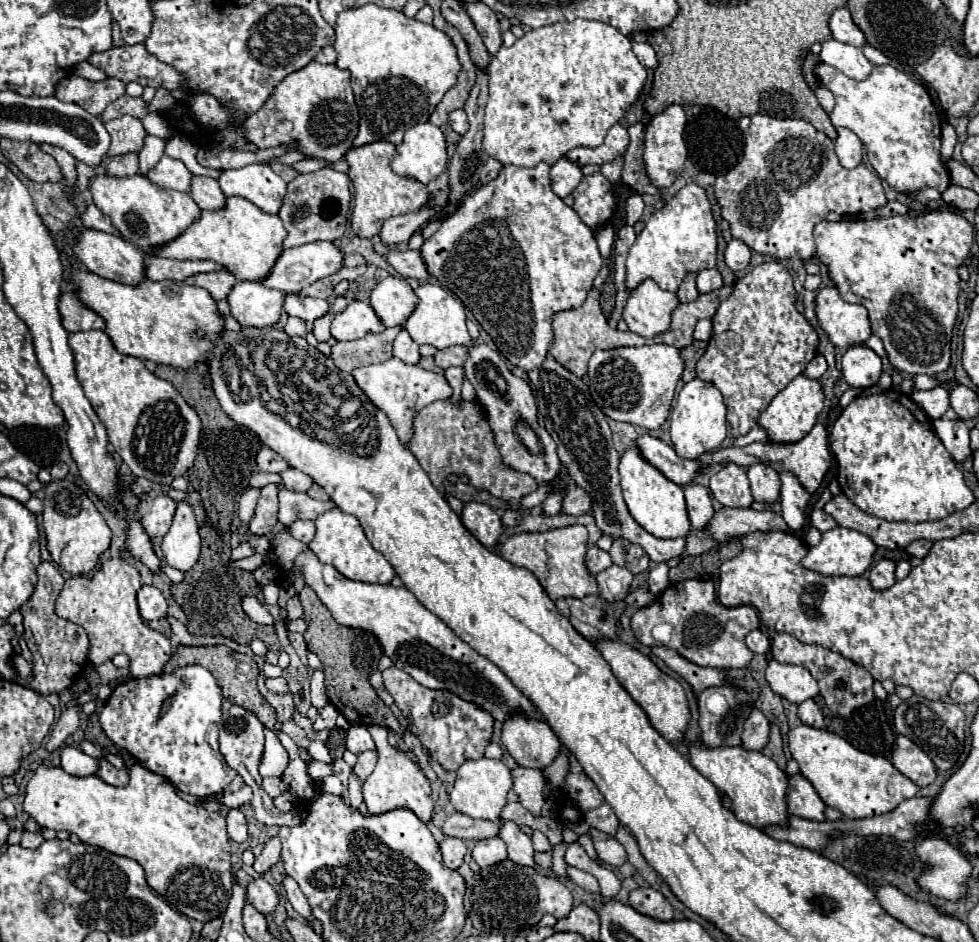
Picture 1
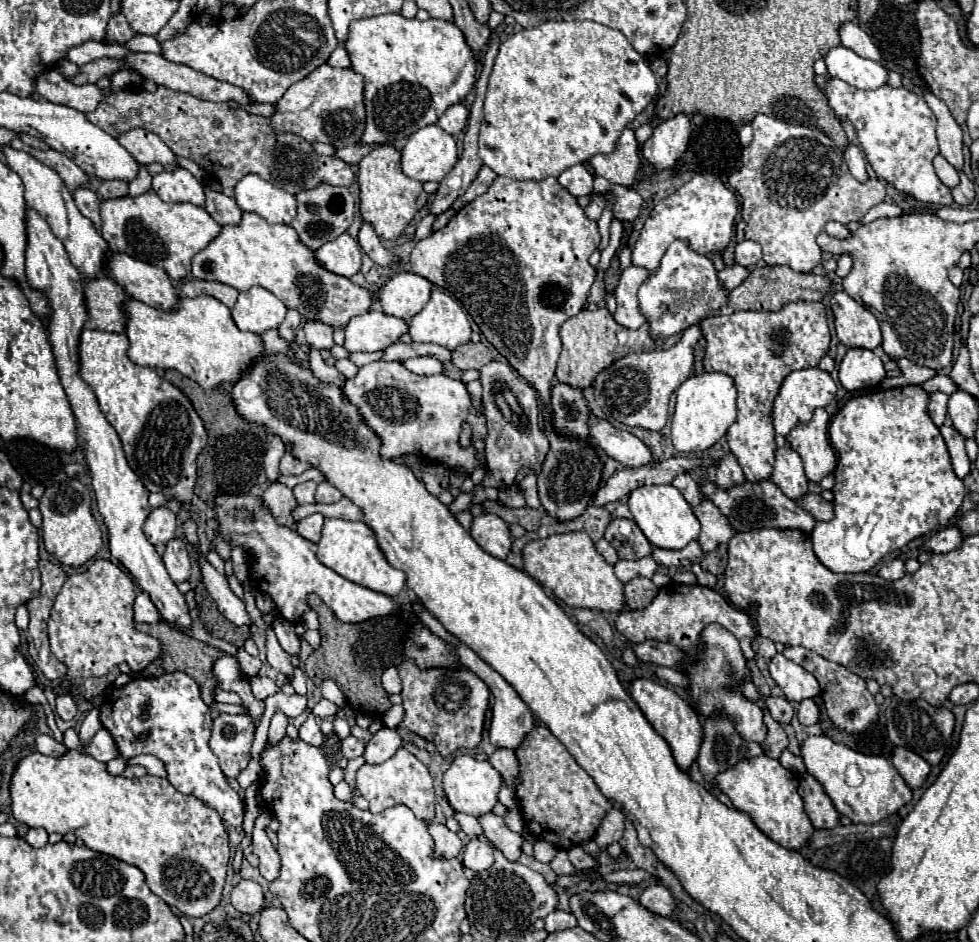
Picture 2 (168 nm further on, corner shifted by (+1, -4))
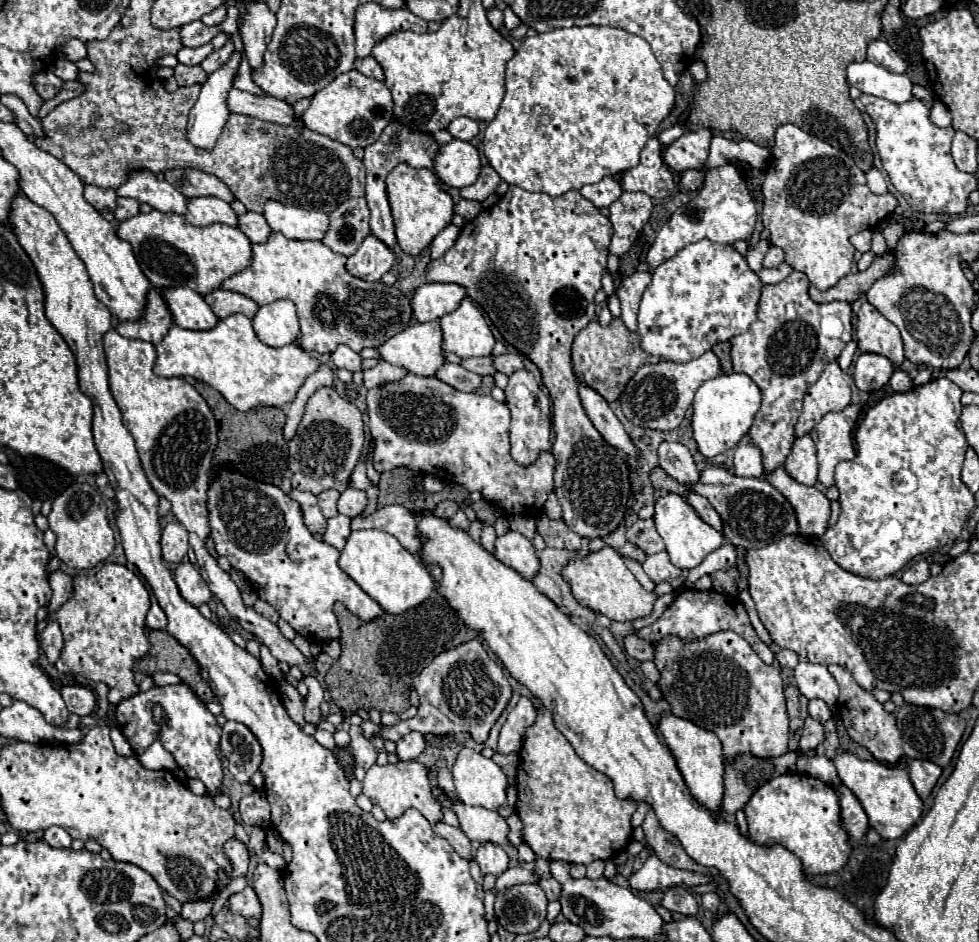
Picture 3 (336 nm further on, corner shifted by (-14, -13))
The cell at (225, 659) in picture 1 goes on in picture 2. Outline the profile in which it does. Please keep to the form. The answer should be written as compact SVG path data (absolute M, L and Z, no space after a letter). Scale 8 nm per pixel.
M165 622L141 624L139 628L141 628L143 632L147 632L147 634L151 634L151 636L155 636L155 638L161 642L161 660L151 662L151 664L143 670L143 676L149 676L149 672L151 672L151 676L159 676L159 674L163 674L163 672L175 672L175 670L187 672L193 680L197 680L203 702L205 702L205 704L213 704L215 700L213 700L213 694L211 694L211 692L213 692L213 688L215 688L217 684L215 684L213 676L211 676L211 668L213 668L213 660L217 660L219 656L223 656L223 652L221 652L221 650L215 650L215 648L211 648L211 646L207 646L207 644L195 640L195 638L191 638L191 636L185 634L185 632L175 630L173 626L165 624Z

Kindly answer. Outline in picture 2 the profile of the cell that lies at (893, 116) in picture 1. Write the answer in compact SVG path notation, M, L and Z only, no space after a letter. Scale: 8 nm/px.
M831 78L823 86L823 92L835 114L853 122L861 148L879 178L919 202L939 206L953 204L951 190L937 178L933 168L933 158L939 154L935 138L937 118L921 94L905 88L893 88L889 84L877 90L859 90L839 78Z

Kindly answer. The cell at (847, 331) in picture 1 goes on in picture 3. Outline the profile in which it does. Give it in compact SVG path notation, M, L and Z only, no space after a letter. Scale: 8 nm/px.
M864 303L858 311L856 341L862 353L884 355L896 367L904 361L900 331L886 317L882 317L870 303Z

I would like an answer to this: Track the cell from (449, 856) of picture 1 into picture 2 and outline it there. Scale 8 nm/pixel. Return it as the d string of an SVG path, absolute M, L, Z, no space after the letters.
M429 824L429 834L435 840L435 856L439 856L439 858L457 858L459 856L463 842L445 824Z

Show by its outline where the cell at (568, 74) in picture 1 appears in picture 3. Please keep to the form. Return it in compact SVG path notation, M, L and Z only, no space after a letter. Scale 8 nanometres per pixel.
M594 25L538 33L538 35L526 37L520 49L514 53L514 57L506 63L506 93L496 117L490 121L490 125L484 131L484 155L488 163L496 169L496 173L502 177L502 181L510 185L518 185L526 191L544 191L550 197L558 197L570 189L580 189L582 185L598 183L604 177L620 175L624 169L636 167L640 163L640 151L644 149L648 137L656 135L658 125L672 111L672 107L674 107L674 87L664 79L660 63L656 61L650 45L642 37L626 33L624 29L594 27Z

